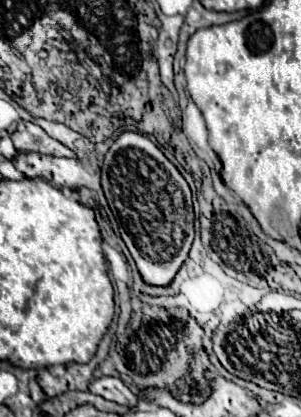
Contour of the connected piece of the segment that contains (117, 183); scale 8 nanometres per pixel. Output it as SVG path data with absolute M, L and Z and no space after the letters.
M125 131L105 155L101 185L141 277L151 285L167 285L193 243L193 213L185 207L185 199L191 199L187 181L147 135Z

